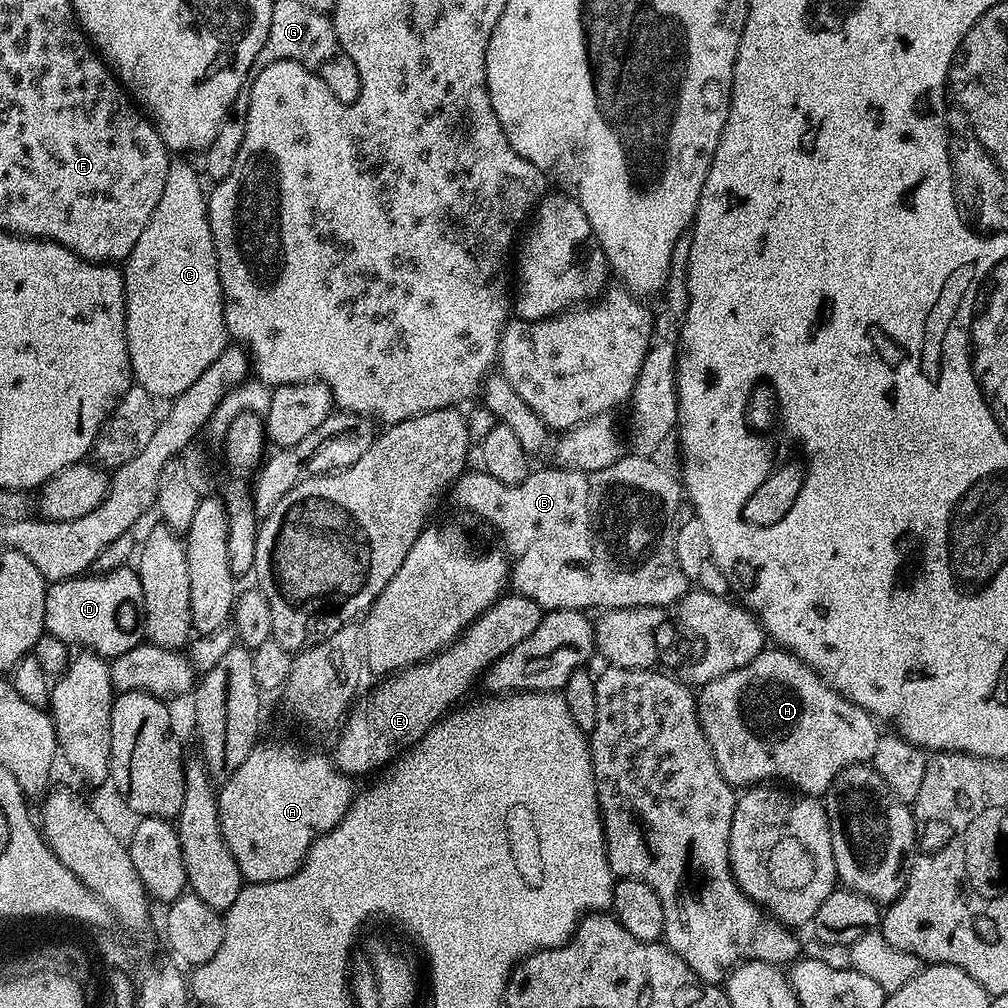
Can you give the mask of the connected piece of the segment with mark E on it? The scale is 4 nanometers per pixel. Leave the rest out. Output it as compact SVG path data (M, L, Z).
M505 594L492 607L483 612L474 623L469 624L468 629L462 632L449 648L442 649L436 655L423 660L421 664L412 664L409 668L383 677L379 681L380 685L369 696L361 695L355 701L351 711L347 713L338 732L340 737L336 740L336 752L334 751L336 769L345 776L359 778L359 776L366 775L367 772L374 771L375 768L383 769L391 765L397 757L415 746L449 709L461 703L459 700L471 690L472 683L475 680L477 683L495 660L502 658L510 650L514 650L518 642L530 638L530 634L538 630L541 615L542 610L538 602L519 594Z

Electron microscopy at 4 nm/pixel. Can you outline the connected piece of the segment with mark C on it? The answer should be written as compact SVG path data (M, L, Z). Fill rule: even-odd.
M169 159L162 198L158 198L158 206L154 206L154 214L150 214L150 222L146 222L146 230L142 230L138 242L134 242L134 250L122 264L124 333L132 363L132 379L154 398L165 402L194 386L202 370L206 370L206 366L230 344L224 321L224 291L218 278L218 258L208 221L208 197L200 182L202 176L194 172L190 159Z

